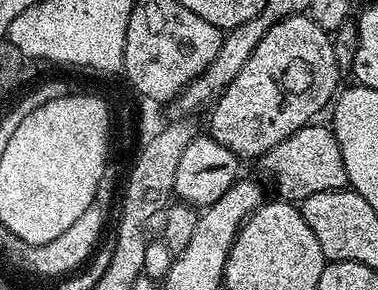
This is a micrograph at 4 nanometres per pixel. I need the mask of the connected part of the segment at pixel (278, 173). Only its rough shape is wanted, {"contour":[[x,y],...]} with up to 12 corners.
{"contour":[[327,124],[303,125],[259,158],[281,198],[349,188]]}

